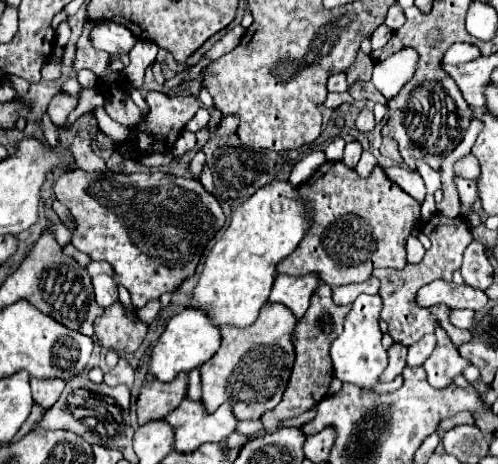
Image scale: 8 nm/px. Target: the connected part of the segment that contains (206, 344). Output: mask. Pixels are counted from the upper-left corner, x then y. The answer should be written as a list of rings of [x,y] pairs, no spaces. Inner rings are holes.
[[[185,308],[167,322],[165,332],[161,334],[157,346],[153,348],[149,374],[159,378],[161,382],[171,382],[179,372],[189,372],[207,362],[217,352],[219,346],[221,346],[221,330],[213,322],[209,322],[209,316],[205,316],[201,308]]]

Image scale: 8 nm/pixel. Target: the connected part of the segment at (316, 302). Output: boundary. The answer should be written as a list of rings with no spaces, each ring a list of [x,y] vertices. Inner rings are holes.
[[[321,284],[315,290],[307,314],[303,316],[303,320],[299,320],[299,324],[295,328],[295,338],[293,338],[295,364],[293,364],[291,380],[283,394],[283,400],[277,404],[277,408],[273,408],[273,410],[265,412],[265,416],[261,416],[265,432],[277,430],[281,420],[297,418],[299,414],[317,406],[325,398],[325,394],[329,392],[329,386],[333,382],[333,362],[329,360],[329,344],[333,344],[333,340],[343,332],[343,320],[349,310],[351,310],[349,304],[347,306],[333,304],[333,292],[327,284]]]

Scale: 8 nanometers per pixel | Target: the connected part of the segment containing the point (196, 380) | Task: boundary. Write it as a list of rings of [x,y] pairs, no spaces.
[[[189,372],[187,398],[191,398],[191,400],[199,400],[201,398],[201,374],[199,372]]]

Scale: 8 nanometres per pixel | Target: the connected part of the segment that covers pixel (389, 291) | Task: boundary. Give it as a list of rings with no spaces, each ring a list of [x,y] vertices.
[[[435,214],[427,226],[425,226],[425,234],[431,240],[431,248],[425,252],[425,258],[419,264],[407,264],[403,270],[373,270],[373,276],[381,280],[381,288],[379,288],[379,296],[383,298],[383,310],[381,310],[381,318],[385,320],[385,324],[389,326],[389,334],[395,342],[403,344],[403,346],[411,346],[415,342],[419,342],[425,334],[433,332],[433,318],[431,314],[437,314],[439,322],[443,324],[443,328],[449,332],[451,340],[455,346],[461,346],[465,342],[469,342],[473,338],[473,334],[469,330],[461,330],[457,326],[451,324],[449,316],[451,310],[445,306],[433,306],[433,308],[421,308],[417,306],[417,290],[429,282],[434,280],[445,280],[451,282],[453,278],[453,268],[461,266],[463,260],[463,252],[469,246],[469,242],[473,240],[471,230],[467,226],[467,222],[457,216],[457,218],[445,218],[443,214]]]

